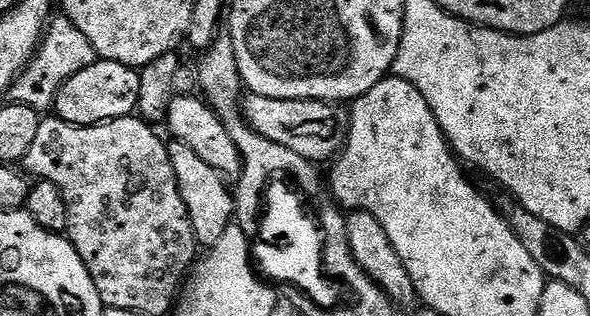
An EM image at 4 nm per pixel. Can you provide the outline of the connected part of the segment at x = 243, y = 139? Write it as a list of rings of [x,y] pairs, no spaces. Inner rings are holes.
[[[227,32],[218,33],[217,38],[200,55],[201,63],[197,66],[197,82],[201,85],[200,93],[204,101],[213,107],[213,111],[223,120],[231,140],[235,140],[235,148],[239,148],[243,160],[243,172],[235,187],[235,222],[242,232],[250,236],[256,235],[259,229],[259,219],[263,211],[263,195],[271,180],[278,176],[293,177],[309,190],[317,190],[321,186],[321,174],[314,163],[291,152],[281,144],[273,143],[261,136],[248,125],[242,117],[241,82],[243,76],[239,72],[239,60],[233,38]]]

